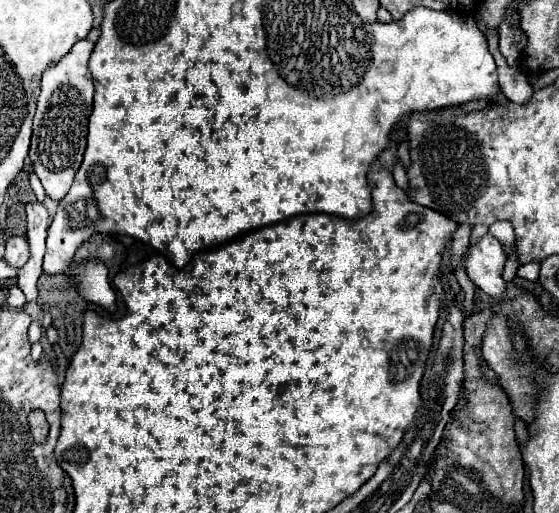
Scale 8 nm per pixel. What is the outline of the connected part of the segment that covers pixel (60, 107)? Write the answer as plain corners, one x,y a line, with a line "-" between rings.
87,38
79,40
57,66
49,68
43,74
37,112
33,118
29,160
47,196
53,200
61,200
69,192
73,178
83,162
87,142
87,120
93,110
93,78
87,68
93,46
95,44

